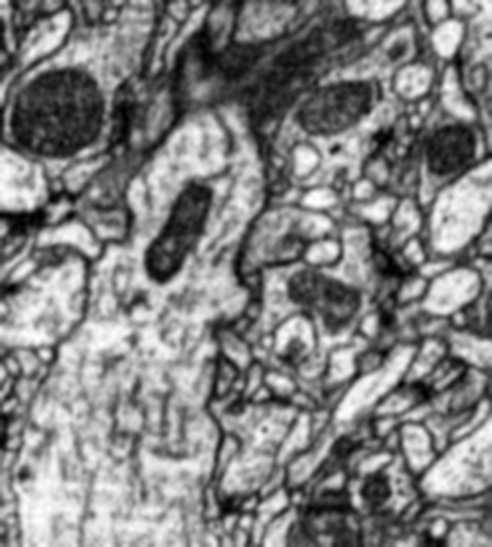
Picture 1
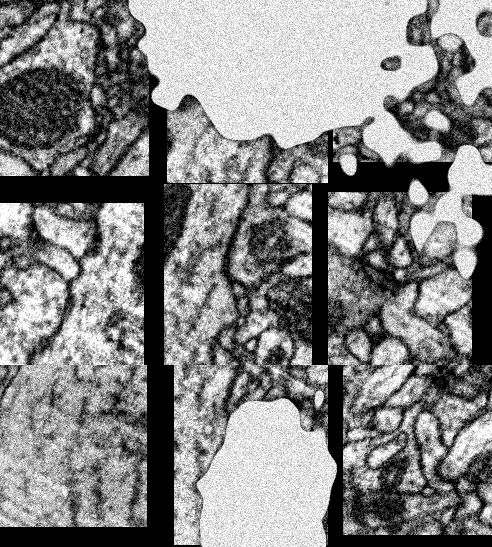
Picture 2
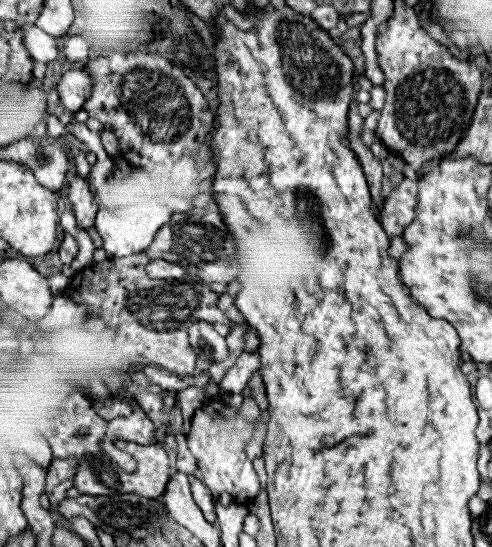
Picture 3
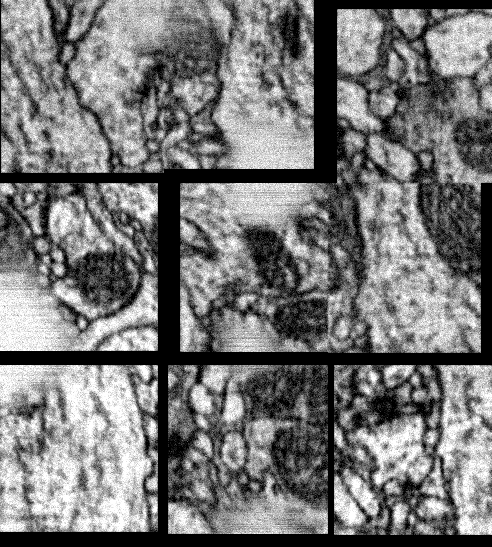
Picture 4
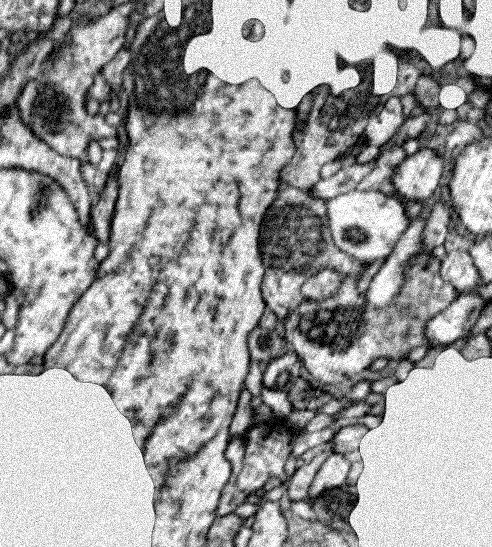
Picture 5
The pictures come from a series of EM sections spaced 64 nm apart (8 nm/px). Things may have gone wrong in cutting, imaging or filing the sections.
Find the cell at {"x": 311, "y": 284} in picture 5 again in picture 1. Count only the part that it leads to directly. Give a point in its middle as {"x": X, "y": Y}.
{"x": 326, "y": 252}

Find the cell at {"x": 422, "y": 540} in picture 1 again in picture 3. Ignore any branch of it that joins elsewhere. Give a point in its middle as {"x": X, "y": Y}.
{"x": 64, "y": 540}

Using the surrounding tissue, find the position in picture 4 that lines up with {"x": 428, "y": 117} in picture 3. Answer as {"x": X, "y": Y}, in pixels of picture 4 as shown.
{"x": 103, "y": 287}

